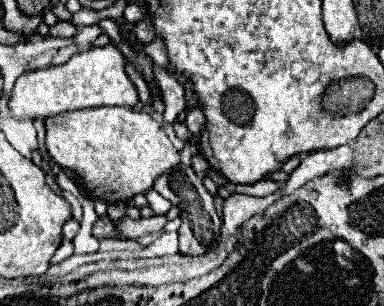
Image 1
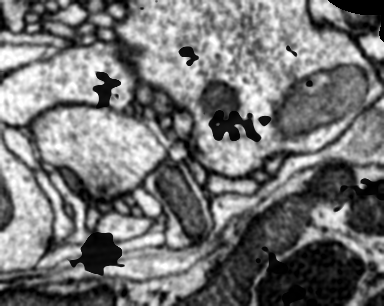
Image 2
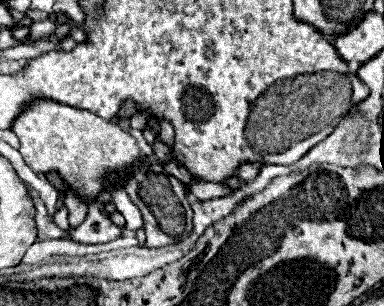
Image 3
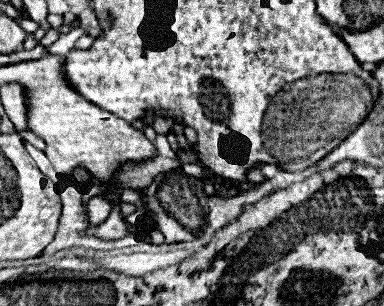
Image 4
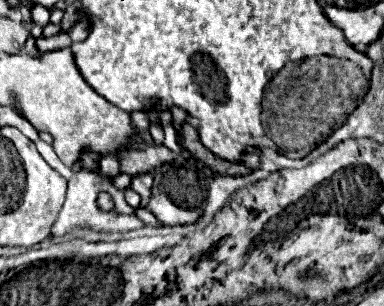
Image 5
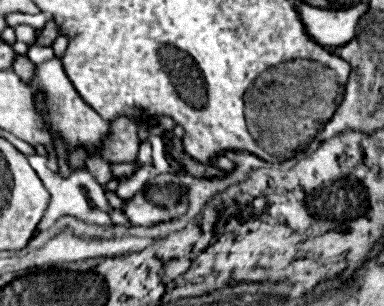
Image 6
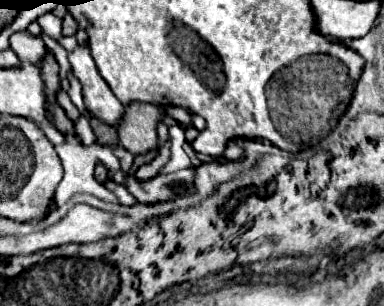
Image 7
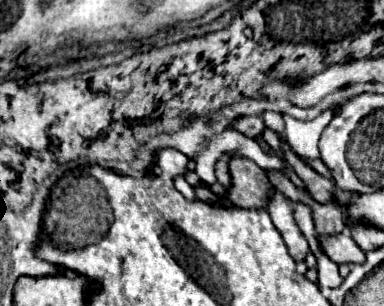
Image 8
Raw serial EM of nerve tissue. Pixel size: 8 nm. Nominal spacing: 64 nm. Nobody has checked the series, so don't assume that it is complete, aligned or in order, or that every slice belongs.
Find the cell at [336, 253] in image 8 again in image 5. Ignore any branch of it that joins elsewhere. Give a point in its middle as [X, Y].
[9, 37]

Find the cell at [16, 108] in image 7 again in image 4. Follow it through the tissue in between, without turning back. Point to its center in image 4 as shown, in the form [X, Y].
[77, 135]

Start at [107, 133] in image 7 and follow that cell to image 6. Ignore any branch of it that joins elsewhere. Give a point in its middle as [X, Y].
[77, 159]

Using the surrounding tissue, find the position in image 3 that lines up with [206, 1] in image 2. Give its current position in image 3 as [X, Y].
[188, 9]

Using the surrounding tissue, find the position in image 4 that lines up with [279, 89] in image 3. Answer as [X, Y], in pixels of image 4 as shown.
[299, 94]

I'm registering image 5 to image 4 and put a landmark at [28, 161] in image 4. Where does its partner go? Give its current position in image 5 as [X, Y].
[29, 155]

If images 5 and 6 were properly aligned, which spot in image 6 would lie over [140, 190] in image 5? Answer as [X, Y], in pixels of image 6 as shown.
[124, 200]

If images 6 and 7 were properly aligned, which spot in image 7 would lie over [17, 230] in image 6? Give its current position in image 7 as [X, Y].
[33, 217]

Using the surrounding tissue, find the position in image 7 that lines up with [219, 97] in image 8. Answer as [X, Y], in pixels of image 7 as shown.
[164, 209]

